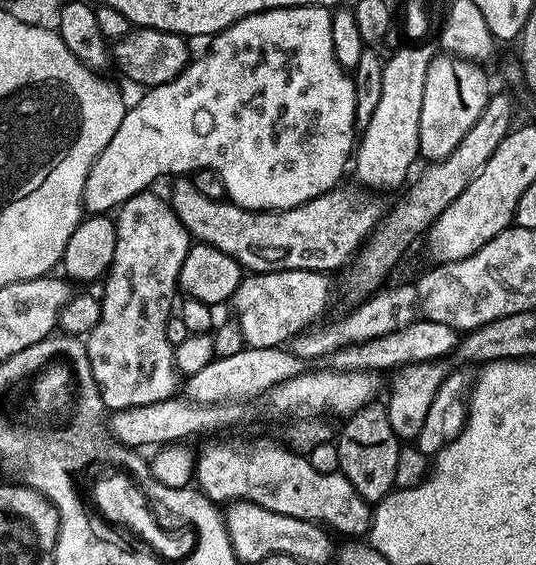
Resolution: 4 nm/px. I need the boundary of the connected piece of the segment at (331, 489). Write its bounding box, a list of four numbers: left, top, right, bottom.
[194,442,372,535]

